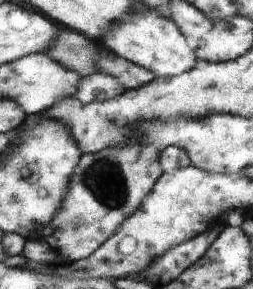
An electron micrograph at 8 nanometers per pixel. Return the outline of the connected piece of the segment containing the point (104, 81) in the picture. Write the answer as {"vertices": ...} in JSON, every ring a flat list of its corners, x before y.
{"vertices":[[97,72,81,78,76,98,83,104,88,104,93,101,101,102,117,99,123,94,125,94,125,88,123,88,121,82,109,74]]}

